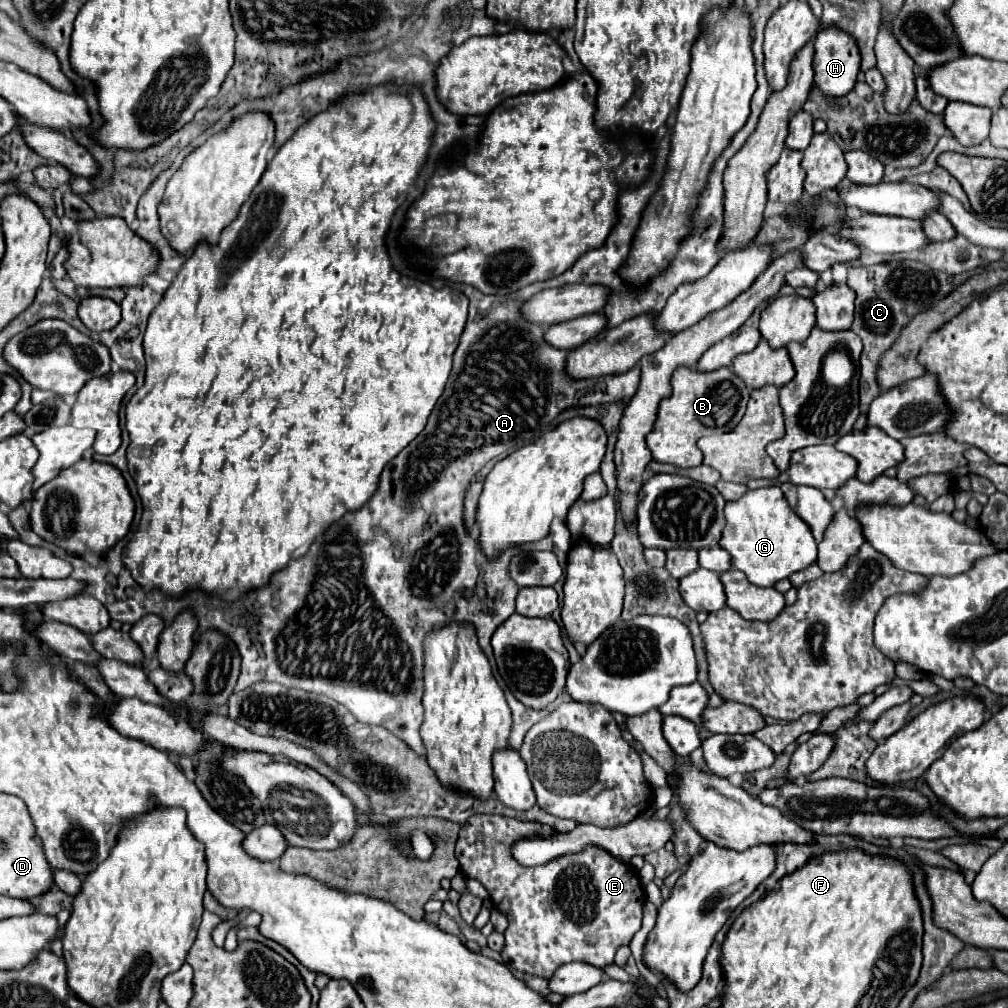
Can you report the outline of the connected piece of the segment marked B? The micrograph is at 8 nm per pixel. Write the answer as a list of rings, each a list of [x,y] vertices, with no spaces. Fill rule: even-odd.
[[[677,368],[671,376],[671,396],[659,402],[655,426],[647,434],[647,448],[651,450],[653,460],[669,462],[681,468],[699,466],[703,460],[703,452],[697,448],[697,440],[707,434],[733,430],[745,414],[747,400],[747,386],[733,374],[731,368],[719,368],[717,372]]]

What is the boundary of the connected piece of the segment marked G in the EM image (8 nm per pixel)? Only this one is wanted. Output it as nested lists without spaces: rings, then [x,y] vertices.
[[[779,486],[747,490],[739,500],[727,502],[725,522],[719,546],[731,554],[731,566],[745,572],[755,586],[775,586],[777,580],[789,578],[817,560],[817,542],[809,526],[785,504]]]

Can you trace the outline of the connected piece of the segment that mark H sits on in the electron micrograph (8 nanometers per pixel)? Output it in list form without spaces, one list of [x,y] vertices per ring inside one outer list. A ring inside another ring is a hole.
[[[825,28],[815,36],[815,58],[813,58],[813,70],[815,70],[815,86],[821,90],[821,94],[825,96],[845,96],[851,92],[851,88],[855,86],[857,74],[859,74],[859,66],[861,66],[861,56],[859,56],[859,48],[855,44],[855,40],[845,34],[839,28]]]

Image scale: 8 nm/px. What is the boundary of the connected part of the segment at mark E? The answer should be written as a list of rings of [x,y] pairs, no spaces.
[[[473,814],[461,826],[455,846],[455,856],[461,864],[461,872],[467,878],[479,880],[487,888],[495,908],[499,908],[507,920],[511,920],[509,928],[505,930],[505,948],[501,952],[503,962],[509,968],[541,978],[551,978],[555,970],[567,962],[587,962],[597,968],[611,964],[617,948],[629,944],[635,932],[641,928],[641,910],[645,904],[645,890],[637,870],[617,860],[599,846],[587,846],[583,852],[557,856],[555,860],[533,868],[521,866],[513,858],[511,850],[517,840],[553,834],[555,830],[541,822],[527,822],[497,814]]]

